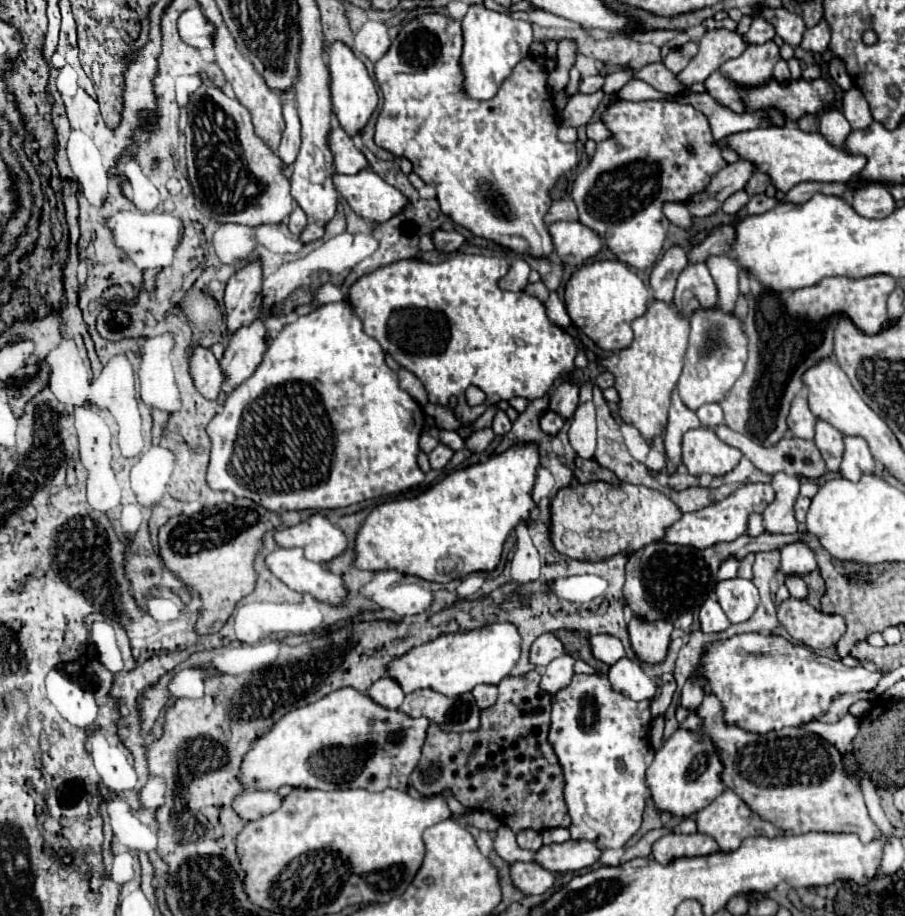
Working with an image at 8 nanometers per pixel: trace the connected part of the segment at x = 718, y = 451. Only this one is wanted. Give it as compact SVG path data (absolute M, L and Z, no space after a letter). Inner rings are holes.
M709 427L689 429L683 435L683 465L691 475L725 475L741 459L737 447L727 445Z

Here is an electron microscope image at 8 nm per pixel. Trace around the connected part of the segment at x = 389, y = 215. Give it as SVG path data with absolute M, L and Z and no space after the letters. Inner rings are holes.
M371 169L359 175L335 173L335 187L351 209L371 223L385 223L409 207L409 199Z

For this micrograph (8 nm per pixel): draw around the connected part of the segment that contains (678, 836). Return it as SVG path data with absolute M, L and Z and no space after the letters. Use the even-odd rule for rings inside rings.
M667 833L653 845L653 857L659 863L669 863L677 857L695 857L709 855L719 851L717 841L711 835L703 833Z

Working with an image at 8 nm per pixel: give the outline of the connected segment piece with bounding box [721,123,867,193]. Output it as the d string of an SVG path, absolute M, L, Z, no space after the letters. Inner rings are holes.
M787 123L783 127L761 127L741 131L723 139L721 143L735 149L743 159L755 159L755 163L759 163L759 171L767 171L767 175L771 175L771 183L783 193L803 181L847 183L851 177L859 175L867 163L867 157L851 155L845 147L833 147L819 131L807 133L801 131L795 123Z

